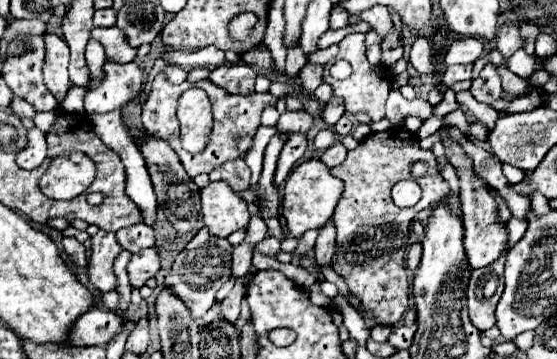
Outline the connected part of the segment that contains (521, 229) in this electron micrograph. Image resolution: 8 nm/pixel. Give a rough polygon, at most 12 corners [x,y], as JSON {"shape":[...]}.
{"shape":[[527,219],[507,221],[509,247],[527,231]]}

